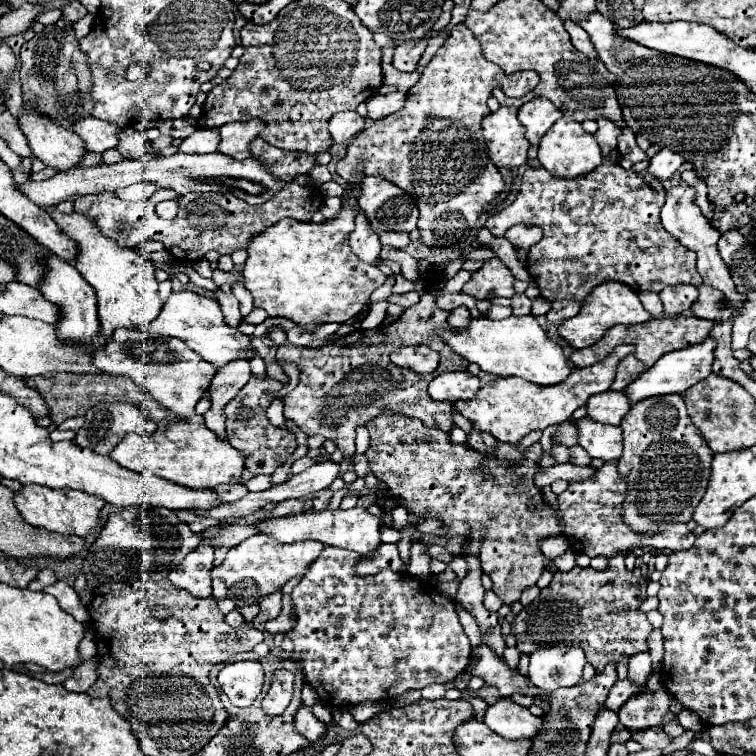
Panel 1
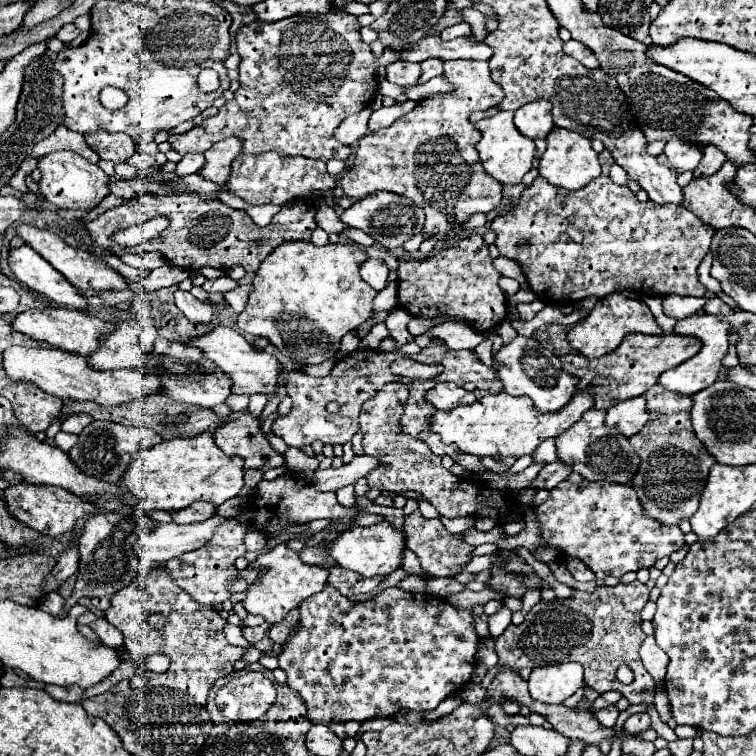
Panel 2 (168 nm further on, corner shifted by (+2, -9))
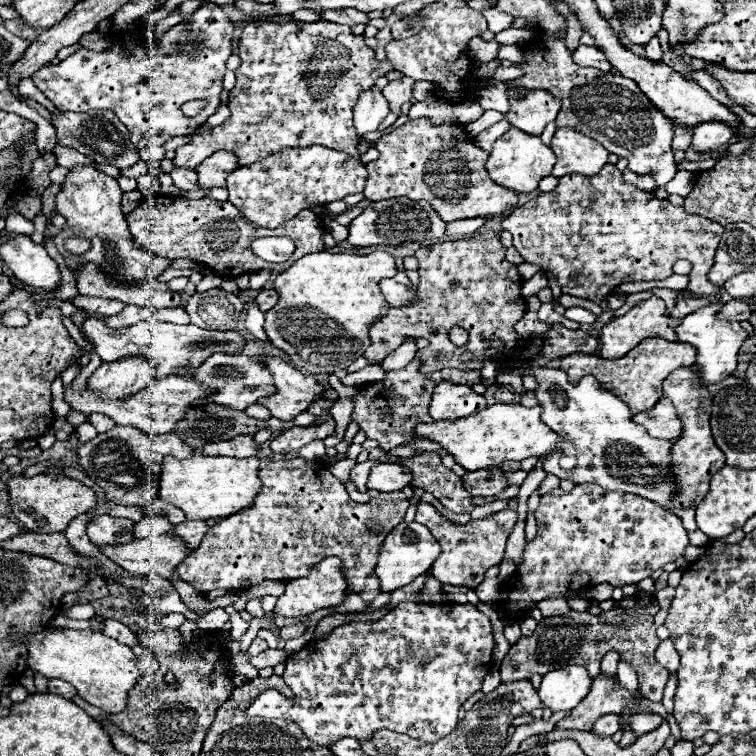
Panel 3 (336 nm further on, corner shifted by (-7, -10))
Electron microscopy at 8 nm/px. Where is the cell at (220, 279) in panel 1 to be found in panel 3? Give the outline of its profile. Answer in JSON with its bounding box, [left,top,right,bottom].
[257,290,279,312]

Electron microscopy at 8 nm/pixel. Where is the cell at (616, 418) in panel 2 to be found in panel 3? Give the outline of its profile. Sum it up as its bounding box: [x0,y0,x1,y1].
[633,396,683,442]

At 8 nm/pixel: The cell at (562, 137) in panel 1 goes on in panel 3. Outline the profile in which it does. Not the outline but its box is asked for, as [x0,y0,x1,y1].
[551,126,609,178]

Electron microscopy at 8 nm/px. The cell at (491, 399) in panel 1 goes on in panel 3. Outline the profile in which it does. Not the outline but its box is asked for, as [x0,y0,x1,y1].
[413,404,561,472]

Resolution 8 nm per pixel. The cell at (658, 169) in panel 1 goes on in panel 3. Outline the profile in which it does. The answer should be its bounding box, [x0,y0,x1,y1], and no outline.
[691,120,733,154]

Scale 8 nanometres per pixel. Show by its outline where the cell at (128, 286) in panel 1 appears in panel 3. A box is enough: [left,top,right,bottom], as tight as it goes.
[87,356,155,400]

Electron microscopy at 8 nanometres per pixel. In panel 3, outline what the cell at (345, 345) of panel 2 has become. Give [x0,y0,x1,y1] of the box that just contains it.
[363,232,597,374]

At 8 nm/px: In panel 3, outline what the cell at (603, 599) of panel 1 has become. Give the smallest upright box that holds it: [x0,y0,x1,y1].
[501,592,669,702]

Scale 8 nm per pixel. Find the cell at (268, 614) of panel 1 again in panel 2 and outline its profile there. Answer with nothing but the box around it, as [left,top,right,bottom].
[244,623,270,645]

